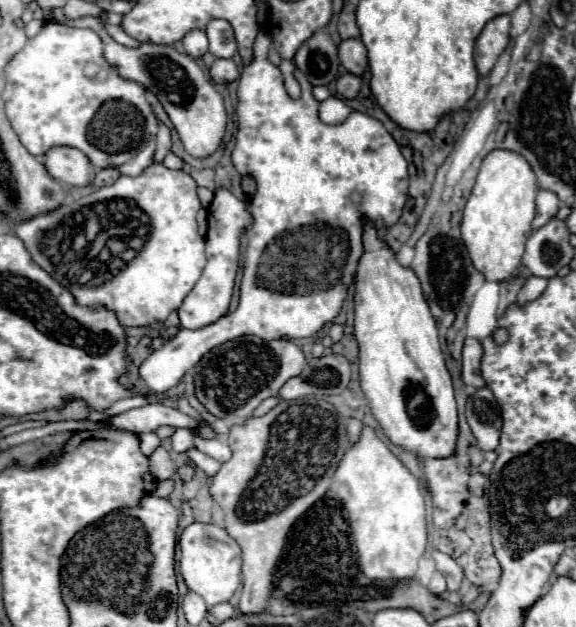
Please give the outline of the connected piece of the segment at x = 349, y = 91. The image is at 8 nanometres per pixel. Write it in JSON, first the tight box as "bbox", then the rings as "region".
{"bbox":[336,73,360,99],"region":[[[344,73],[336,79],[336,89],[342,97],[346,99],[352,99],[358,95],[360,91],[360,77],[358,75],[350,75],[350,73]]]}

